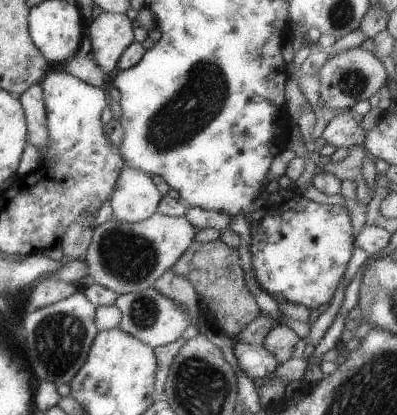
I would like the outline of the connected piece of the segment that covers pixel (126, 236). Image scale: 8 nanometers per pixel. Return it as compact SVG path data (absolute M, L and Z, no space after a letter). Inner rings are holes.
M156 211L137 223L127 223L112 216L110 220L94 227L84 256L89 275L96 284L119 295L140 292L152 287L159 276L178 262L194 240L197 230L184 215L173 217Z

